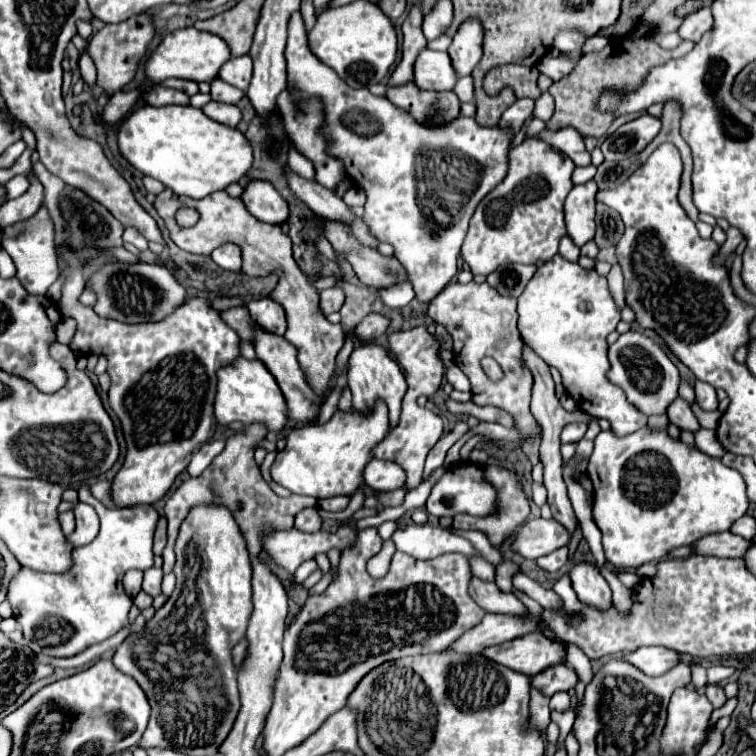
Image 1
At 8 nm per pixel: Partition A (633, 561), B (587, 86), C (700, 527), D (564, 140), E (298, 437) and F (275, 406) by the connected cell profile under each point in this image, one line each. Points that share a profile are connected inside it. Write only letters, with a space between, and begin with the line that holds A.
A C
B
D
E
F

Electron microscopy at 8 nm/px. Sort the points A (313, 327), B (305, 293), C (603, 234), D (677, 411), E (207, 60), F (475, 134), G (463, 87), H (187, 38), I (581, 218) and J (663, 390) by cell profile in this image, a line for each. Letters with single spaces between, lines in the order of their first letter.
A B
C
D
E H
F
G
I
J

